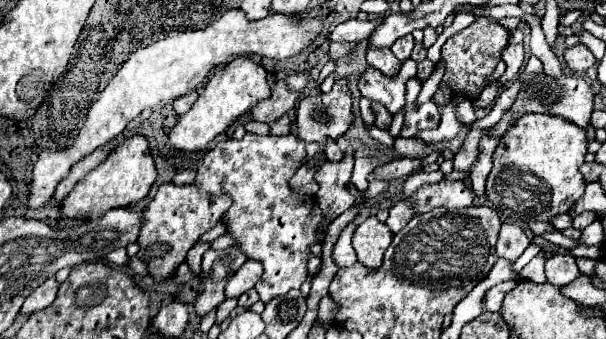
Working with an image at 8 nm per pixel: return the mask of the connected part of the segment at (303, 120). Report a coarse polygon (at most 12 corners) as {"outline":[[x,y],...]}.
{"outline":[[348,79],[300,97],[296,137],[338,139],[356,119]]}

